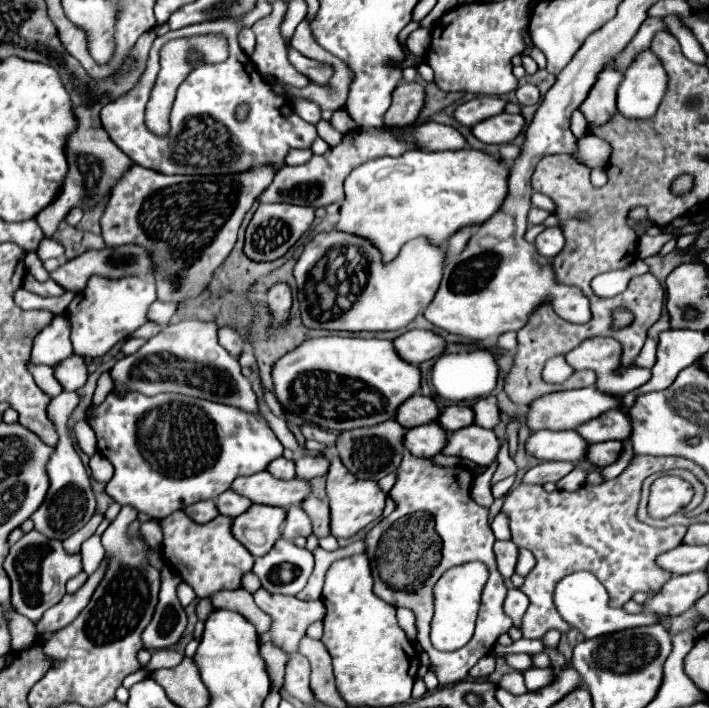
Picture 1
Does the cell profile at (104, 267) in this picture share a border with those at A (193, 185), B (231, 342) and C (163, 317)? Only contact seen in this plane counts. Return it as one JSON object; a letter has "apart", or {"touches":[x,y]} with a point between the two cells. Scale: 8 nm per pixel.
{"A":{"touches":[137,246]},"B":"apart","C":"apart"}

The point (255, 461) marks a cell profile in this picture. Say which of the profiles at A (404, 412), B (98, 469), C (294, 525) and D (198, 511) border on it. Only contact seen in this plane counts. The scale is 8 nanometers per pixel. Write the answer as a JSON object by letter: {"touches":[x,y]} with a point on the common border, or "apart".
{"A":"apart","B":{"touches":[110,463]},"C":"apart","D":{"touches":[200,501]}}

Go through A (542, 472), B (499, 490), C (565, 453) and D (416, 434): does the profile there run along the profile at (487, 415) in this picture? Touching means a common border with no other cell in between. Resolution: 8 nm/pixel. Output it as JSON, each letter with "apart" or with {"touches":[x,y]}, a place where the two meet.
{"A":"apart","B":"apart","C":"apart","D":"apart"}

